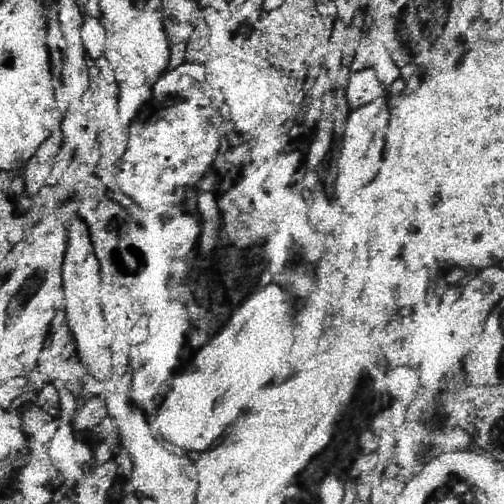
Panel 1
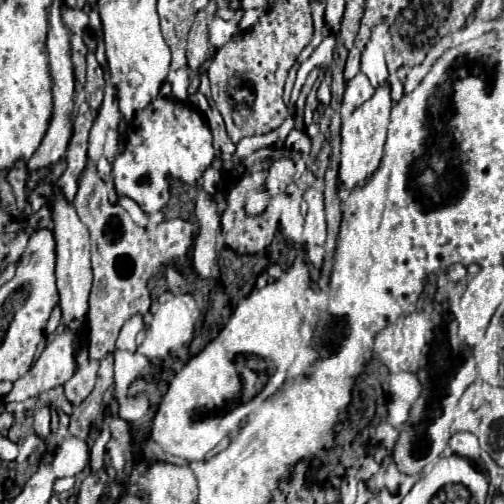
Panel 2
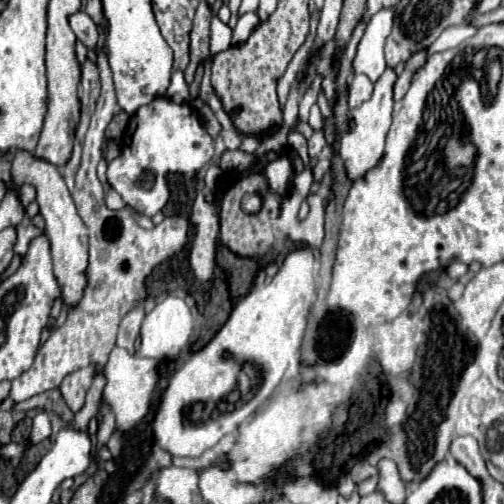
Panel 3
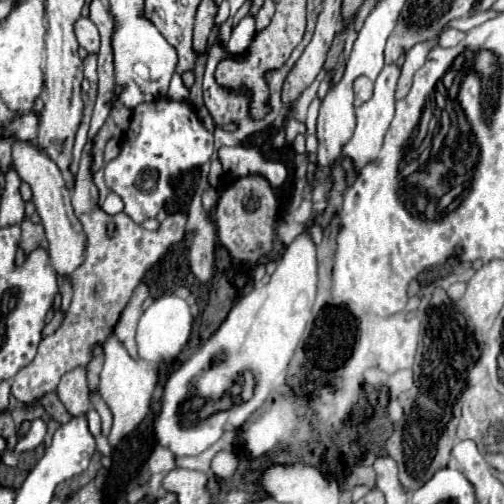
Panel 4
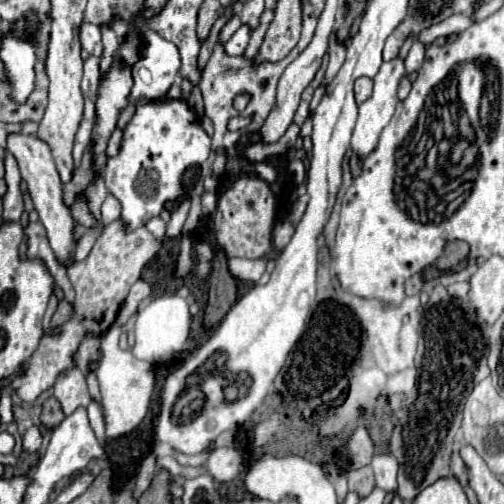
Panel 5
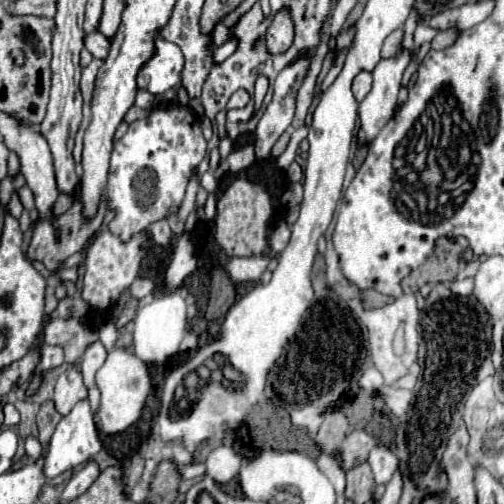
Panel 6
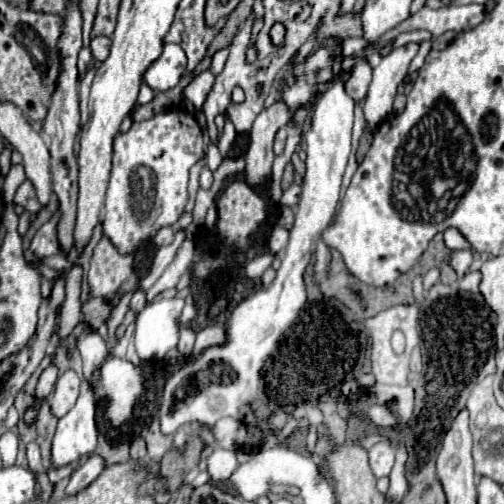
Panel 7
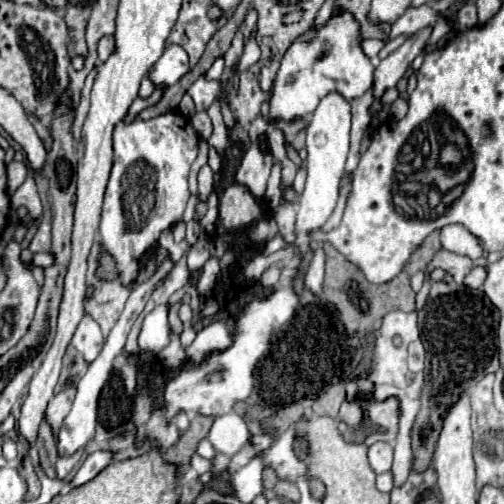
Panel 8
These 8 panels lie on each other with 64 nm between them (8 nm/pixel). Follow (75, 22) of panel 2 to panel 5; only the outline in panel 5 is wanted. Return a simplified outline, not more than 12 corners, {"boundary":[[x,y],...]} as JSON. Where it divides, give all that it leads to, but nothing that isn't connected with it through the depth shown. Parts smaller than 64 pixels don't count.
{"boundary":[[90,22],[80,26],[80,44],[100,56],[100,28]]}

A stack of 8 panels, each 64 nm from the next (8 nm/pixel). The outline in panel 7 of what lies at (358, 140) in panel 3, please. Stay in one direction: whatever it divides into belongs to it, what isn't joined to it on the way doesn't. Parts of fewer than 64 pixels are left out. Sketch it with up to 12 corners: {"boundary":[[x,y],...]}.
{"boundary":[[418,44],[394,48],[374,68],[362,104],[366,126],[392,114],[398,84]]}

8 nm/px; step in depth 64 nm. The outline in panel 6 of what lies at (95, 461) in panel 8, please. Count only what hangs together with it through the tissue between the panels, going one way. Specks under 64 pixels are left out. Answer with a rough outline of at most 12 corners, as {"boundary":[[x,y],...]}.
{"boundary":[[96,462],[74,472],[60,496],[70,502],[84,494],[98,478]]}

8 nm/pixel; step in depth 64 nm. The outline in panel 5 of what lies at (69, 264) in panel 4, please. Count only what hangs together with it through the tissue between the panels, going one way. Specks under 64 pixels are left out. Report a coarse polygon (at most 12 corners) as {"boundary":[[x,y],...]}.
{"boundary":[[10,134],[22,180],[50,246],[74,264],[76,222],[62,200],[50,148],[30,134]]}

